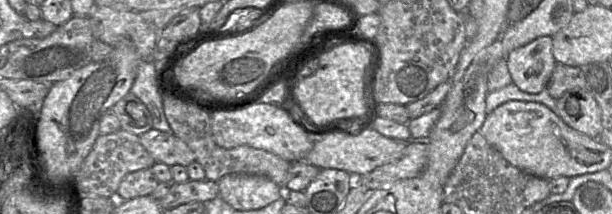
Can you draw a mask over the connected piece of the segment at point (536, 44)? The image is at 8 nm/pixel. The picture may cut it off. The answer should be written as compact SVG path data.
M541 36L514 49L506 58L513 83L523 92L542 92L557 64L552 53L552 37Z

